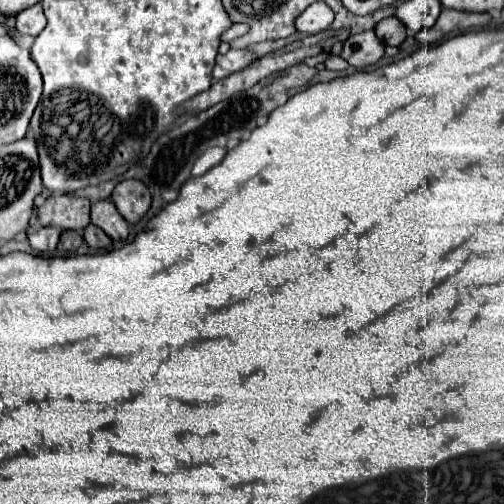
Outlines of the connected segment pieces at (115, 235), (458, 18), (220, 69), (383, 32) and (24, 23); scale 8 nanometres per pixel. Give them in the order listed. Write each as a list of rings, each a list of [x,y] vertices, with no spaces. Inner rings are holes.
[[[100,200],[92,204],[92,224],[98,224],[112,240],[122,242],[128,238],[128,224],[116,210],[112,200]]]
[[[442,8],[438,22],[432,28],[420,30],[416,38],[422,44],[434,44],[442,40],[446,34],[452,30],[468,30],[474,26],[484,26],[490,22],[490,14],[476,14],[476,12],[466,12],[466,10],[454,10],[454,8]]]
[[[228,50],[228,54],[218,54],[216,66],[214,66],[214,78],[226,78],[230,74],[236,74],[240,70],[246,70],[250,62],[256,62],[260,56],[256,56],[252,50]]]
[[[390,16],[378,22],[376,36],[388,46],[400,46],[406,40],[406,26],[396,16]]]
[[[34,4],[26,10],[22,10],[18,16],[16,16],[16,30],[20,34],[30,34],[30,36],[38,36],[46,26],[46,16],[44,16],[44,10],[42,10],[42,4]]]

